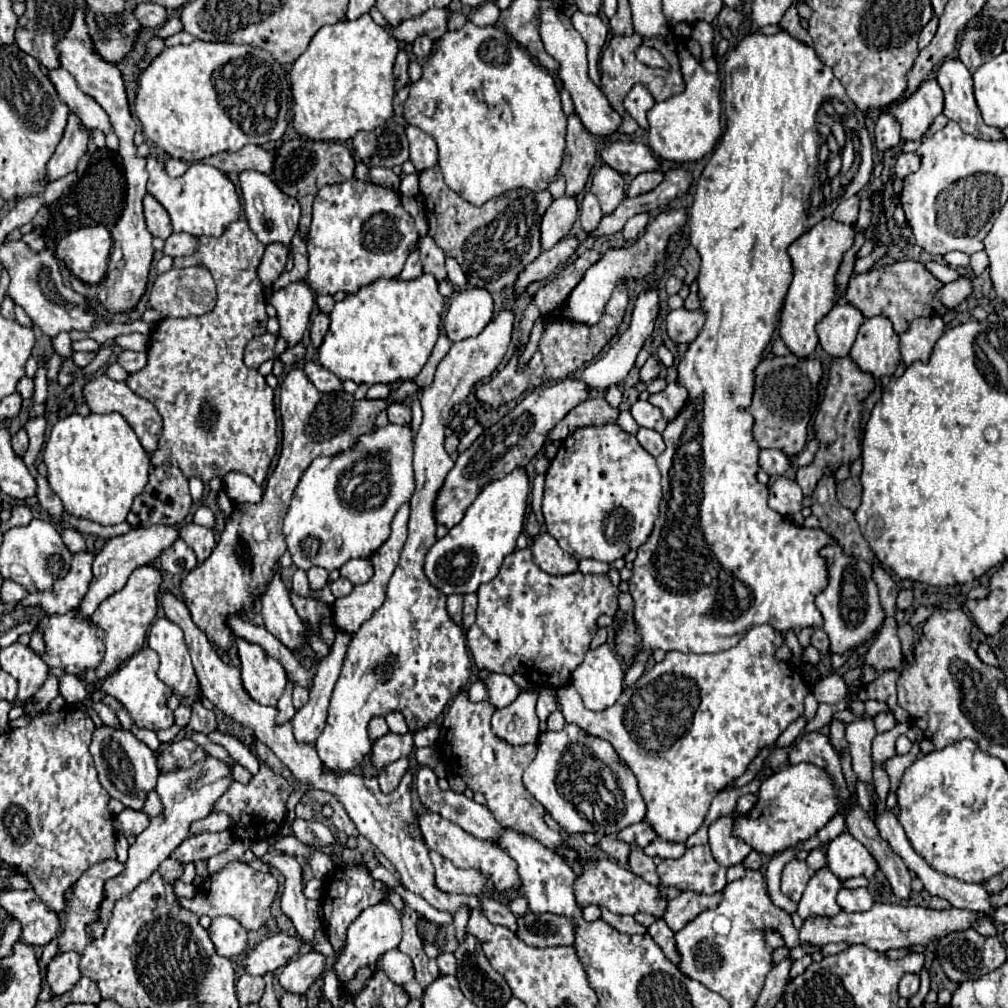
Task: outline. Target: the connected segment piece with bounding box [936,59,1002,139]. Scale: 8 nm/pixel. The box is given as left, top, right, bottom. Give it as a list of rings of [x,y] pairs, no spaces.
[[[946,59],[936,73],[936,81],[944,89],[944,115],[980,139],[1002,139],[1000,129],[988,127],[976,107],[972,93],[972,75],[960,59]]]

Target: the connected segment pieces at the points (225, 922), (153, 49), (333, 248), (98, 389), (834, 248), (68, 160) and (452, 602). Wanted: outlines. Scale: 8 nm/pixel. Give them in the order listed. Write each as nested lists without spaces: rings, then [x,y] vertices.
[[[216,917],[208,929],[216,951],[222,957],[236,957],[248,947],[246,929],[232,917]]]
[[[150,39],[148,41],[148,53],[146,53],[146,59],[140,63],[140,69],[144,69],[162,49],[164,49],[164,39]]]
[[[358,179],[324,185],[314,199],[314,217],[308,231],[310,269],[306,283],[316,295],[334,295],[336,291],[356,293],[376,279],[390,279],[404,267],[410,253],[410,237],[414,249],[418,231],[394,189]]]
[[[100,375],[98,379],[90,381],[86,387],[84,387],[84,395],[86,395],[86,403],[88,407],[94,411],[94,413],[112,413],[112,411],[118,411],[128,423],[130,427],[136,431],[146,455],[152,455],[156,449],[158,449],[158,439],[162,435],[162,417],[158,413],[158,409],[142,399],[140,395],[136,395],[132,389],[128,389],[126,383],[120,383],[120,381],[114,381],[106,375]]]
[[[824,217],[818,225],[798,237],[790,247],[788,255],[792,261],[792,283],[784,299],[780,315],[780,337],[788,349],[798,357],[810,357],[818,345],[816,323],[834,307],[836,297],[836,273],[844,253],[854,243],[854,227],[840,223],[834,217]]]
[[[68,117],[64,135],[62,135],[52,159],[46,165],[46,181],[50,183],[50,181],[56,181],[64,175],[72,173],[76,169],[78,159],[86,151],[88,143],[90,143],[90,135],[82,133],[82,129],[78,129],[78,121],[74,121],[74,117]]]
[[[450,595],[448,597],[448,615],[454,621],[462,621],[462,601],[464,601],[462,595]]]

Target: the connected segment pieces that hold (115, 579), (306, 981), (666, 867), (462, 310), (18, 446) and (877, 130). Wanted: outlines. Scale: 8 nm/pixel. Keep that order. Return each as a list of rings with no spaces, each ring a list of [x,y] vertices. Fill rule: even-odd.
[[[152,525],[152,527],[130,529],[130,531],[124,533],[124,535],[118,535],[118,537],[108,539],[108,541],[102,545],[102,549],[94,555],[94,563],[92,563],[92,573],[94,573],[94,577],[92,577],[92,581],[90,581],[88,593],[84,595],[84,599],[80,601],[80,605],[78,605],[78,609],[76,609],[76,617],[78,617],[80,621],[86,621],[86,619],[98,609],[98,605],[100,605],[104,599],[108,599],[110,595],[118,593],[118,591],[126,585],[126,581],[128,581],[128,577],[130,577],[130,573],[132,573],[134,569],[138,569],[138,567],[148,565],[150,561],[154,561],[154,559],[162,553],[162,549],[168,549],[168,547],[176,541],[176,537],[178,537],[178,529],[176,529],[176,527]]]
[[[306,951],[296,961],[290,961],[280,973],[280,985],[290,993],[306,993],[308,987],[326,975],[326,957],[318,951]]]
[[[694,845],[686,849],[686,853],[680,859],[664,859],[658,865],[658,875],[662,885],[674,885],[682,891],[698,891],[706,895],[714,895],[724,889],[726,885],[726,867],[718,865],[718,861],[710,853],[710,845]]]
[[[470,289],[458,293],[450,303],[444,331],[452,343],[476,337],[492,321],[492,297],[486,289]]]
[[[20,429],[16,435],[12,435],[12,447],[18,457],[24,457],[24,453],[28,449],[28,435],[24,429]]]
[[[886,111],[878,117],[874,127],[874,137],[876,137],[876,147],[880,151],[886,151],[900,143],[900,125],[892,113]]]

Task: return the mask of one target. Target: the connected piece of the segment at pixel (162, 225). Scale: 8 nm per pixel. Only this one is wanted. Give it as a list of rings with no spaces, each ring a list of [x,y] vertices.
[[[152,195],[144,197],[144,217],[146,217],[146,227],[152,233],[152,237],[160,237],[160,239],[170,237],[172,233],[170,217],[166,209]]]

